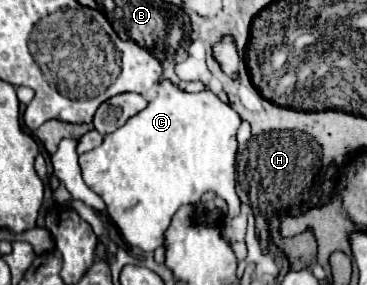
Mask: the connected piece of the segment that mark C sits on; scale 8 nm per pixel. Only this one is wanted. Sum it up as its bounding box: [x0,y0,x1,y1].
[80,80,240,252]

